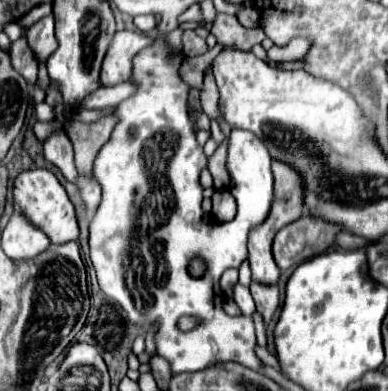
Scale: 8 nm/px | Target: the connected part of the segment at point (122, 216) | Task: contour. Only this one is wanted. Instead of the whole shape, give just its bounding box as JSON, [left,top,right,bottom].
[90,41,274,373]

